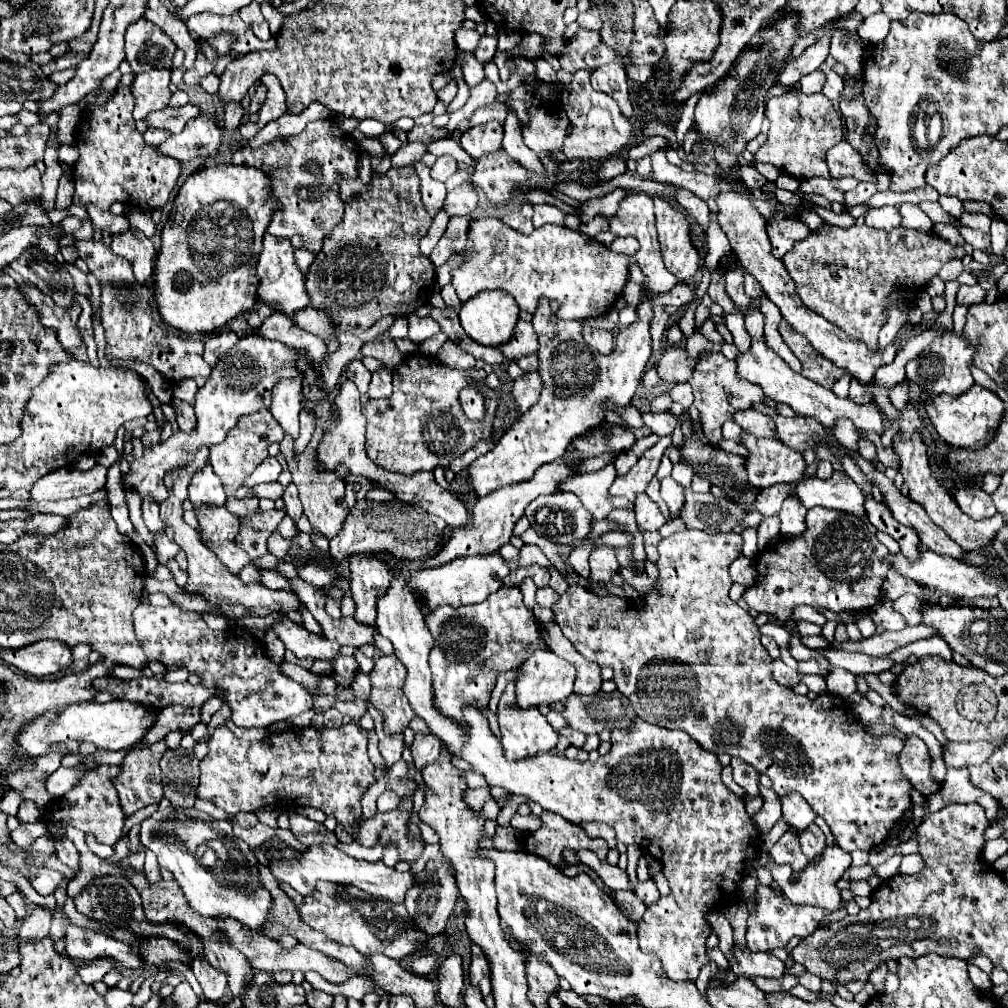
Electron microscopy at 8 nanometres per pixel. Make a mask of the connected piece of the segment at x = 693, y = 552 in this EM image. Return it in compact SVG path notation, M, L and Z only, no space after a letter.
M684 530L684 532L676 532L666 540L660 540L658 544L658 552L660 552L660 560L656 562L658 568L658 580L654 582L652 592L648 592L646 596L640 596L640 606L628 598L620 598L616 594L608 594L608 596L600 596L596 592L592 592L590 588L572 584L568 586L568 590L560 596L560 600L552 606L554 612L554 622L558 622L558 626L562 628L564 636L574 644L574 648L590 662L596 664L608 664L614 670L614 682L618 686L618 690L630 700L636 716L640 716L642 720L656 724L656 726L664 726L670 730L684 730L686 734L690 734L702 748L714 752L714 754L730 754L730 756L738 756L744 762L748 762L750 766L754 766L758 772L770 776L772 780L772 788L776 790L776 794L788 794L792 790L800 792L806 802L814 808L814 812L818 816L822 816L826 820L826 824L830 826L836 842L846 850L846 852L854 852L854 850L864 850L870 852L876 846L880 846L888 834L892 832L894 824L900 822L900 818L904 816L904 812L912 806L912 784L902 778L900 766L898 766L898 752L902 750L902 742L900 738L894 736L882 736L882 738L872 738L868 736L860 722L856 720L856 716L850 712L848 704L840 698L840 696L818 696L814 700L810 700L808 696L798 696L792 692L792 688L780 686L770 672L770 656L764 650L764 646L760 644L760 632L758 626L754 622L754 618L740 608L734 600L730 600L728 590L732 586L732 580L728 576L728 566L742 554L742 538L740 534L708 534L708 532L700 532L700 530Z

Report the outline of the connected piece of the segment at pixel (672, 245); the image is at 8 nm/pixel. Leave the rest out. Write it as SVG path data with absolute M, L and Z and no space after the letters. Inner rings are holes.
M654 194L652 200L656 206L656 228L664 264L678 280L688 280L700 266L700 252L690 234L690 218L684 212L674 210L668 200L658 194Z

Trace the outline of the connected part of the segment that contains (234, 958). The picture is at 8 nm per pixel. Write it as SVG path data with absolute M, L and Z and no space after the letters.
M214 936L210 940L204 940L206 948L206 960L228 978L228 988L232 996L240 996L248 986L250 978L254 976L254 970L250 968L246 956L242 956L238 950L230 948L226 942L220 942L220 936Z

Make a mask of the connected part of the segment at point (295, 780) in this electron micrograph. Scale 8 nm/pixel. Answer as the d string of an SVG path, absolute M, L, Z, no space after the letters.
M354 724L340 728L288 728L278 734L270 734L258 742L238 740L226 726L218 726L210 736L210 750L200 762L200 786L198 798L208 800L228 814L256 812L264 806L314 806L326 816L336 816L338 824L346 828L360 816L360 798L374 782L374 766L366 754L366 734Z

